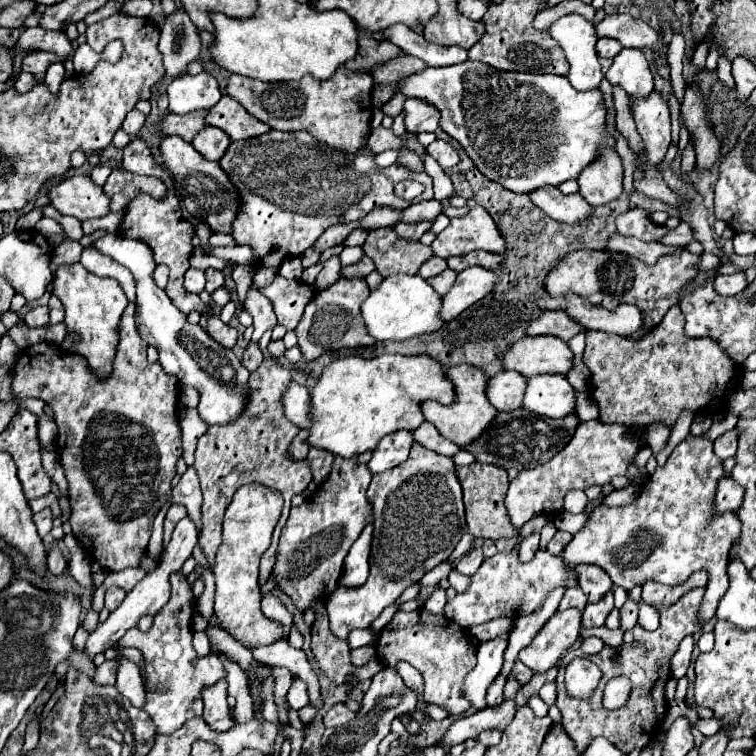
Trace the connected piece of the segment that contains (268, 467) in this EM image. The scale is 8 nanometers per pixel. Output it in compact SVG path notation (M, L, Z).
M267 357L259 365L257 371L249 375L249 397L247 405L237 421L231 421L227 425L213 425L207 429L207 433L199 439L197 451L195 451L195 471L201 481L203 491L203 531L199 537L199 545L205 551L209 563L213 563L213 555L217 553L217 547L221 545L221 529L223 529L223 503L231 503L233 493L245 485L255 481L265 481L265 487L277 489L285 497L285 507L281 513L281 519L273 533L273 543L261 557L261 573L259 581L265 583L271 575L273 563L275 563L275 551L279 533L289 517L291 509L291 497L299 495L307 489L313 475L307 463L297 463L287 459L287 449L293 441L293 437L299 433L299 427L289 423L281 409L281 395L285 393L285 387L291 381L291 373L283 369L275 359Z

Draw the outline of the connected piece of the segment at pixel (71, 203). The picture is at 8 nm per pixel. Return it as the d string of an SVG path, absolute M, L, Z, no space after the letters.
M77 173L53 185L47 193L49 205L61 215L73 215L79 221L105 217L109 213L109 197L87 173Z

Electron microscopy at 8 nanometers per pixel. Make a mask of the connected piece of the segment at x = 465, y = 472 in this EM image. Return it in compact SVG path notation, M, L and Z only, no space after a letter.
M473 463L467 467L455 467L455 473L463 487L463 501L465 501L469 533L473 537L485 537L493 541L503 539L503 537L513 537L515 527L511 525L507 509L505 509L505 495L509 489L507 471L501 467L493 467L493 465Z

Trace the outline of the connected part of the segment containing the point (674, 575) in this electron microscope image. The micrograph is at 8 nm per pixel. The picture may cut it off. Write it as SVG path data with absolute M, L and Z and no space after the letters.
M685 437L669 455L663 467L657 467L651 477L647 477L643 489L637 499L625 507L607 507L599 505L583 525L583 529L571 539L571 543L563 551L563 561L569 567L577 563L593 563L607 571L613 585L631 591L635 585L643 585L645 581L657 581L663 585L679 585L689 579L691 573L705 569L709 573L709 591L705 591L703 603L698 613L699 625L703 627L709 619L715 617L717 605L725 591L729 589L727 577L727 559L729 549L737 545L741 537L741 521L737 511L715 513L715 491L719 479L729 477L723 471L723 461L713 451L713 441L707 437Z

